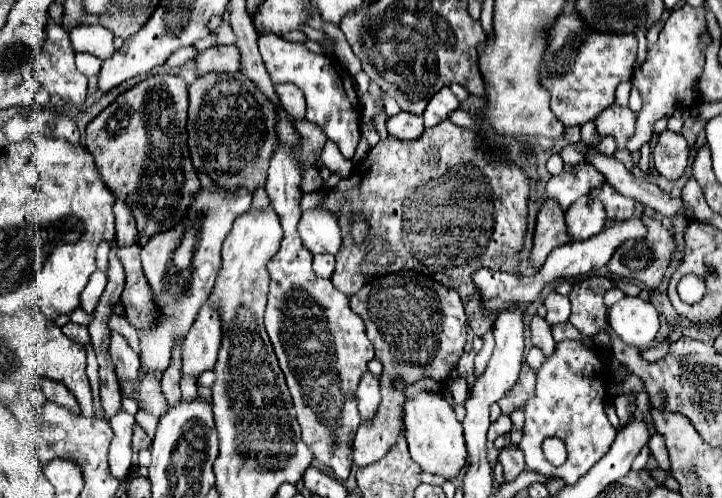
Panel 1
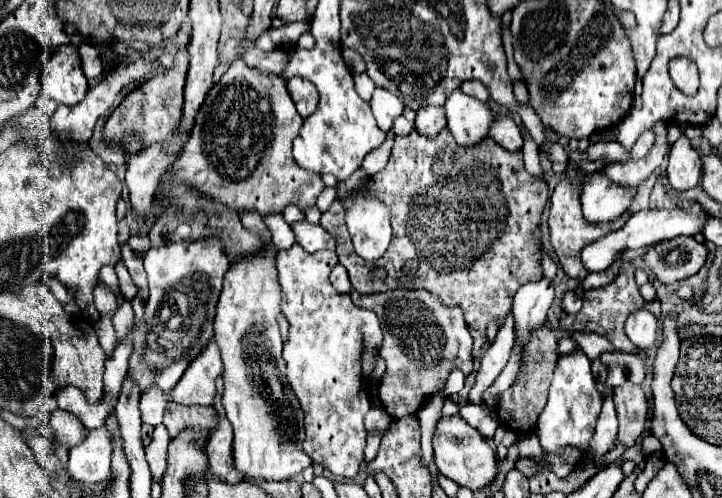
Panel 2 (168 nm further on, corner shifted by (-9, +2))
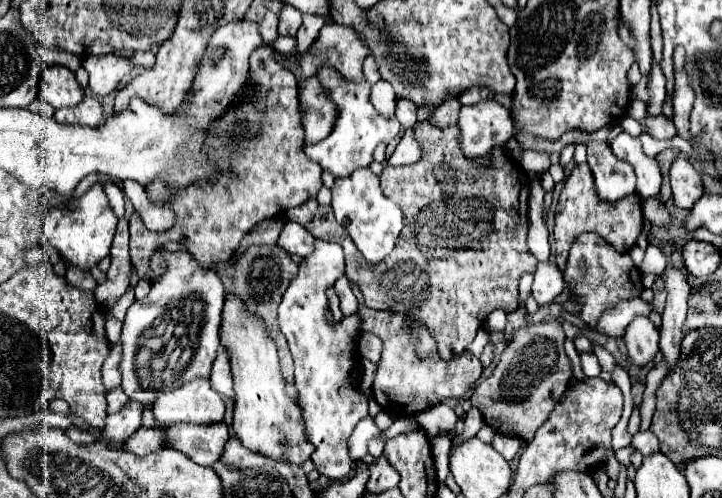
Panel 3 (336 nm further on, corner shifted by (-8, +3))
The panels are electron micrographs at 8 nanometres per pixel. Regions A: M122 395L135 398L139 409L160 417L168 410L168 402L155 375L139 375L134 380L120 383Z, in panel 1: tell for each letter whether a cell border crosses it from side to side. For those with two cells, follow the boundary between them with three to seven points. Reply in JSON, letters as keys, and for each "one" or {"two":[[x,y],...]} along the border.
{"A":"one"}

